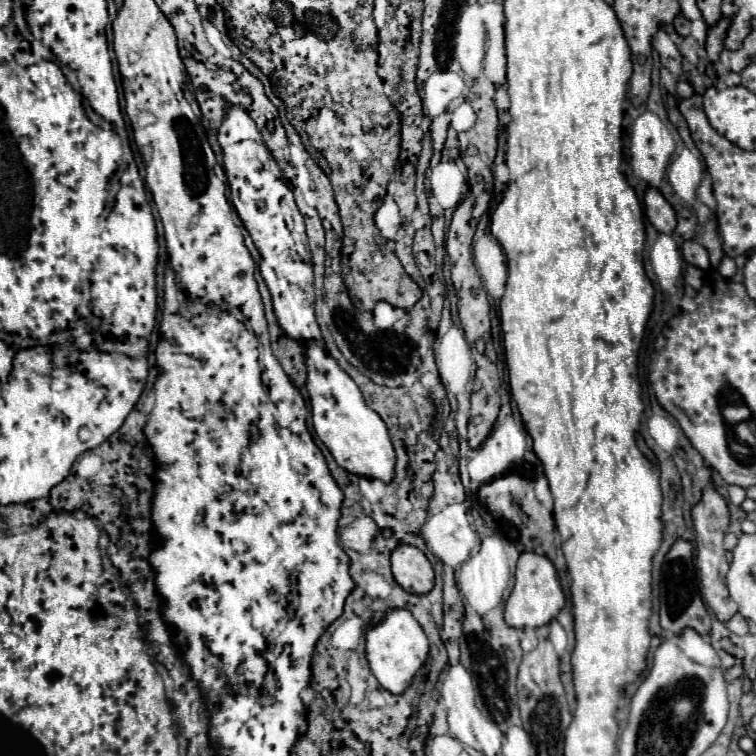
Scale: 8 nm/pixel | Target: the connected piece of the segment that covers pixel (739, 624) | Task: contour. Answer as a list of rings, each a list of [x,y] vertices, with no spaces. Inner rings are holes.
[[[735,613],[725,625],[727,625],[727,629],[729,629],[731,633],[735,633],[735,635],[747,635],[747,621],[745,621],[739,613]]]

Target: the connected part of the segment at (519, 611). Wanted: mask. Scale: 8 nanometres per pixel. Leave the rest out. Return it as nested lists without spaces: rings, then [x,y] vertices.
[[[533,551],[521,553],[517,561],[517,571],[515,571],[515,587],[505,603],[505,621],[517,629],[523,629],[523,627],[535,629],[555,619],[557,613],[563,609],[563,605],[565,605],[565,593],[553,563],[545,555],[537,555]]]

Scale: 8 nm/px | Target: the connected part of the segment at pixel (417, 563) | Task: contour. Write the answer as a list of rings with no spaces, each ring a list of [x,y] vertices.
[[[399,545],[391,553],[395,581],[409,593],[427,593],[433,587],[433,567],[429,559],[413,545]]]

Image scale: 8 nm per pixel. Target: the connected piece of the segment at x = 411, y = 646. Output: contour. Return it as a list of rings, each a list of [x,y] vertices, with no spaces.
[[[389,609],[385,611],[383,619],[369,627],[365,633],[365,653],[369,667],[383,689],[399,695],[405,691],[409,679],[417,673],[417,669],[423,665],[429,651],[427,635],[417,625],[417,619],[407,609]]]

